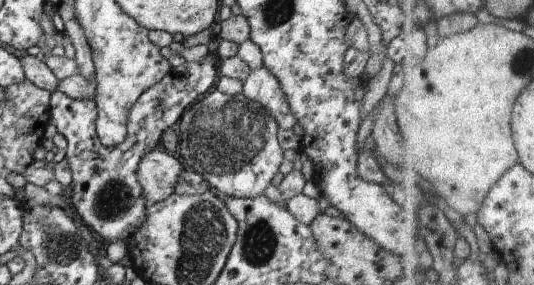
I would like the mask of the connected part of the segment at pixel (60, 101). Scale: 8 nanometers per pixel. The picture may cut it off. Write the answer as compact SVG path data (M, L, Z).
M212 49L202 62L185 61L182 66L172 67L170 74L141 94L136 104L130 108L126 118L126 140L111 148L98 143L95 129L97 107L94 99L73 99L60 91L51 93L51 123L67 140L65 159L72 175L70 200L74 210L100 243L108 241L112 244L118 240L126 244L126 250L134 246L135 236L146 218L148 206L136 176L138 165L147 152L160 147L162 132L166 128L175 128L183 111L204 97L214 86L218 76L216 64L219 62L218 55Z

